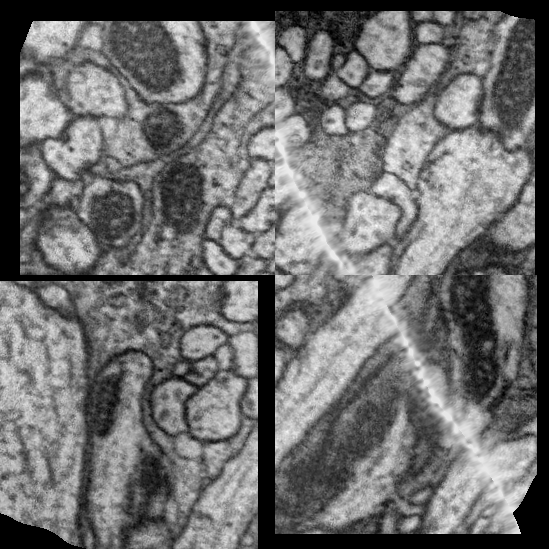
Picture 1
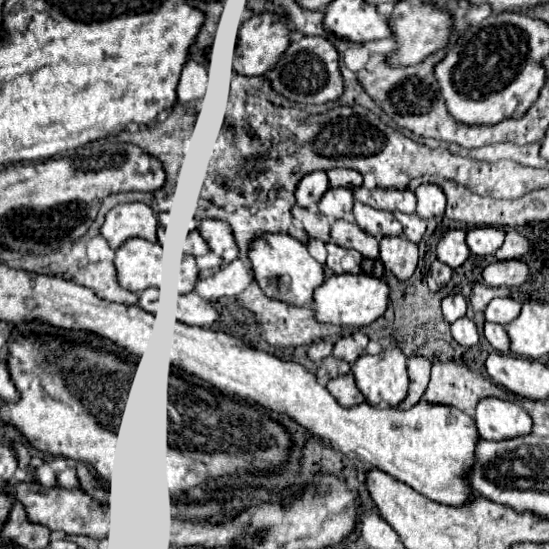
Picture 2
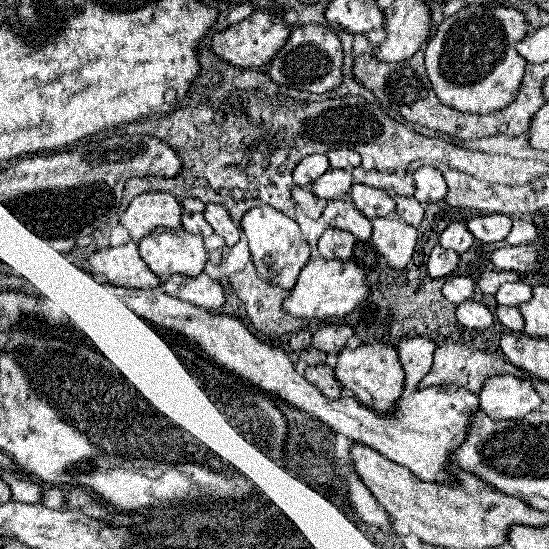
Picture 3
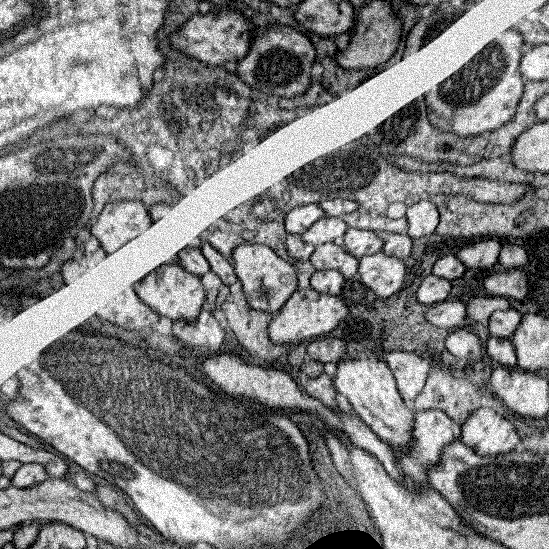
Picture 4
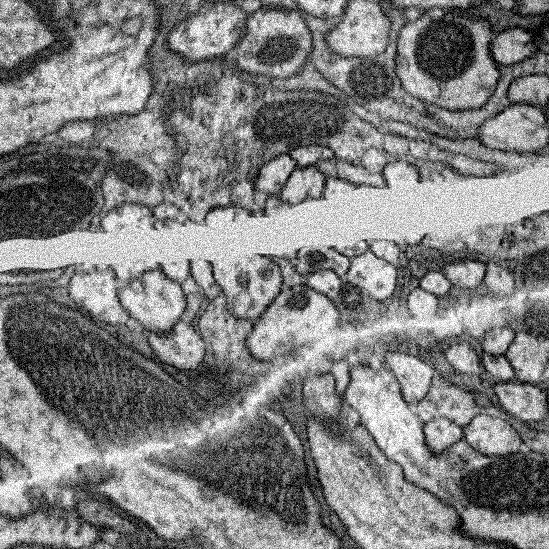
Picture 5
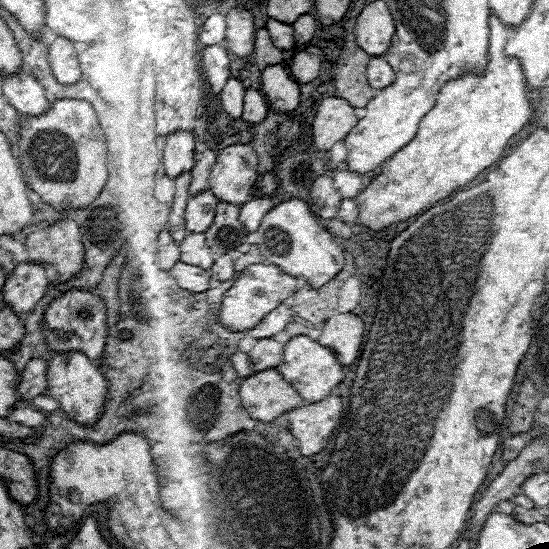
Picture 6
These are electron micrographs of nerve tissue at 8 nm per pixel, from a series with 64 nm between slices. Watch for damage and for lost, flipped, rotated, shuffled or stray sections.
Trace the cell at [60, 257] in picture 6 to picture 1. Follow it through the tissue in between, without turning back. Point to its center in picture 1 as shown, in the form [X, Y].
[93, 89]

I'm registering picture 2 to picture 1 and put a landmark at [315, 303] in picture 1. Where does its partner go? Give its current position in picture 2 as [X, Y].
[277, 336]

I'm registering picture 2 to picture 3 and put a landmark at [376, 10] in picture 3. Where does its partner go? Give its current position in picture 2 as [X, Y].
[370, 21]

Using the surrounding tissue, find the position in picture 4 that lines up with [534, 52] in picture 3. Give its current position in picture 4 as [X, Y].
[540, 67]

